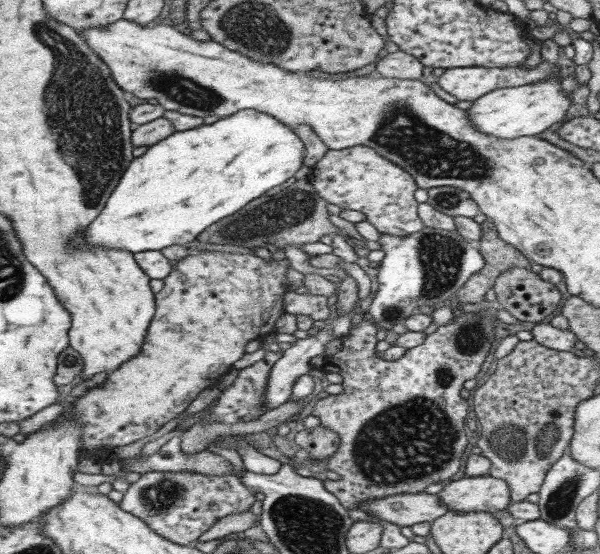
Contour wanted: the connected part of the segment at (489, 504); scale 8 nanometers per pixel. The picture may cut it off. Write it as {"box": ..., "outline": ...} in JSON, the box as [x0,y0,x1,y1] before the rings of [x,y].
{"box":[437,475,511,513],"outline":[[[481,475],[451,481],[437,495],[448,511],[505,513],[511,504],[505,480]]]}

